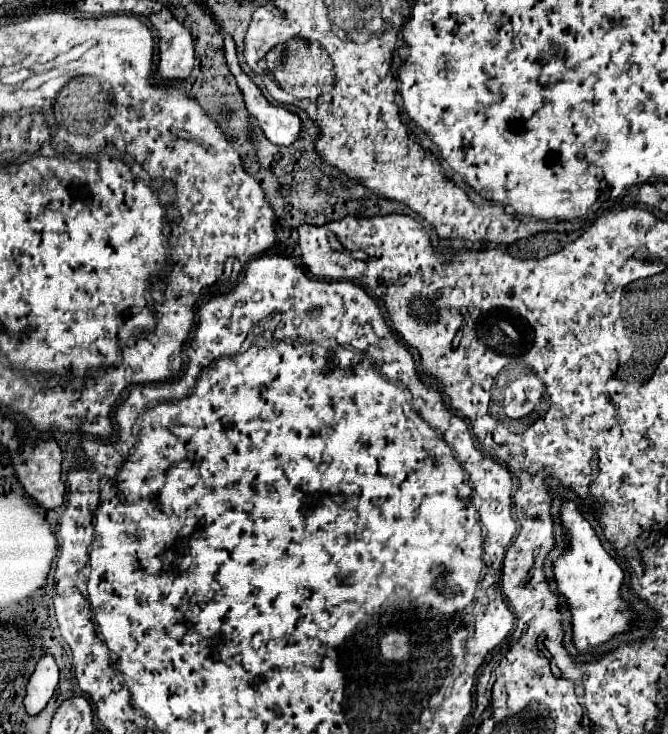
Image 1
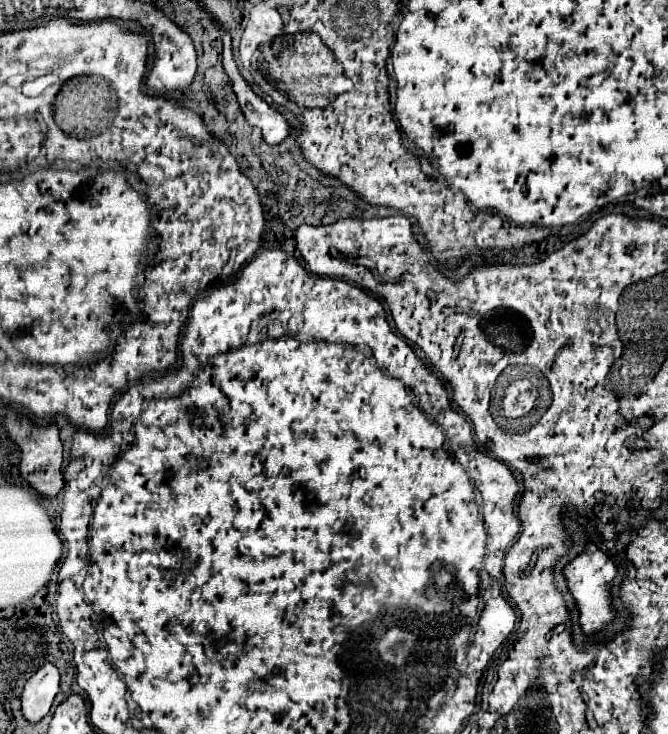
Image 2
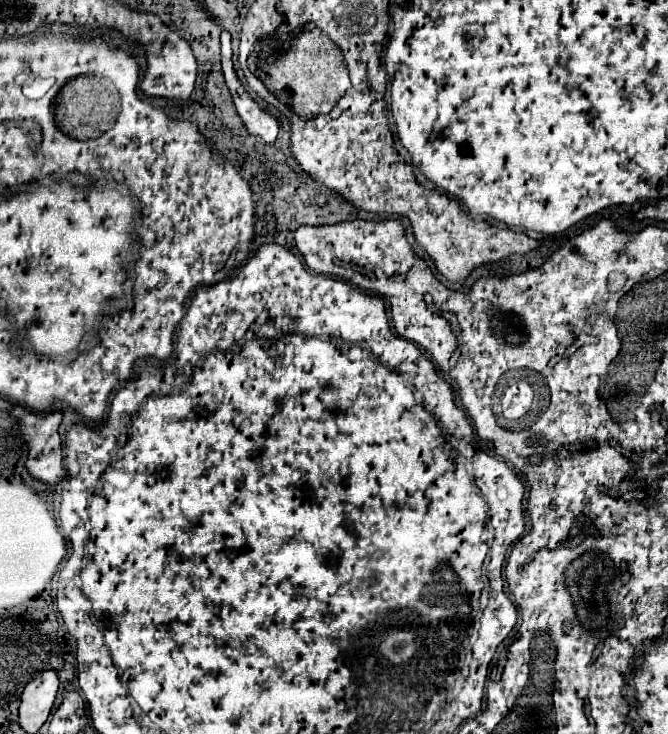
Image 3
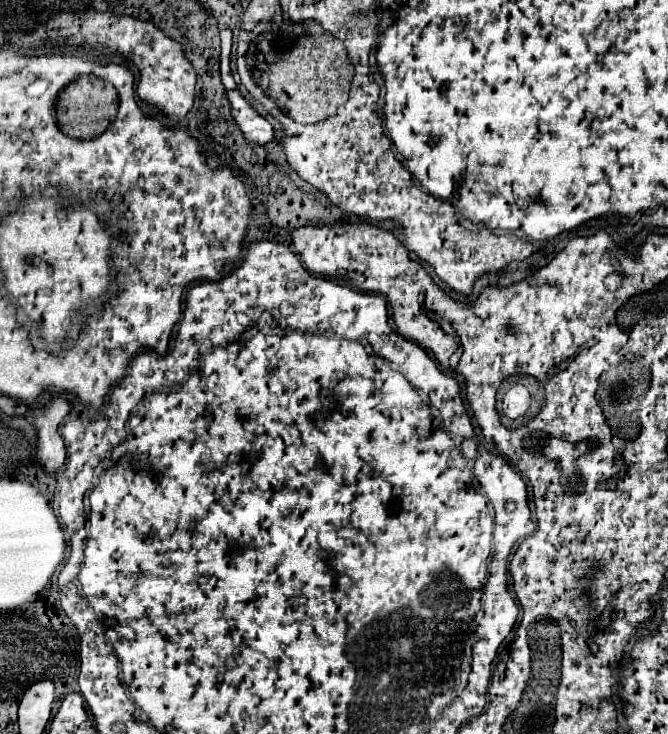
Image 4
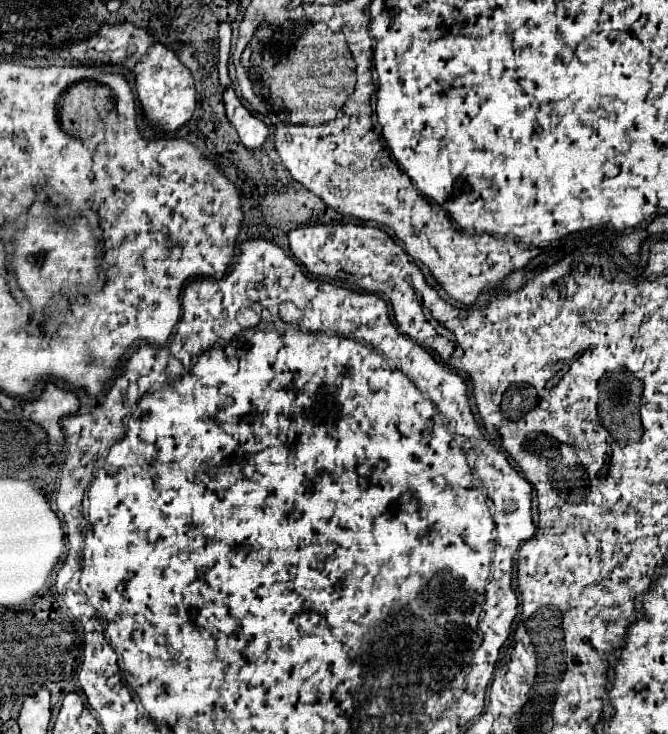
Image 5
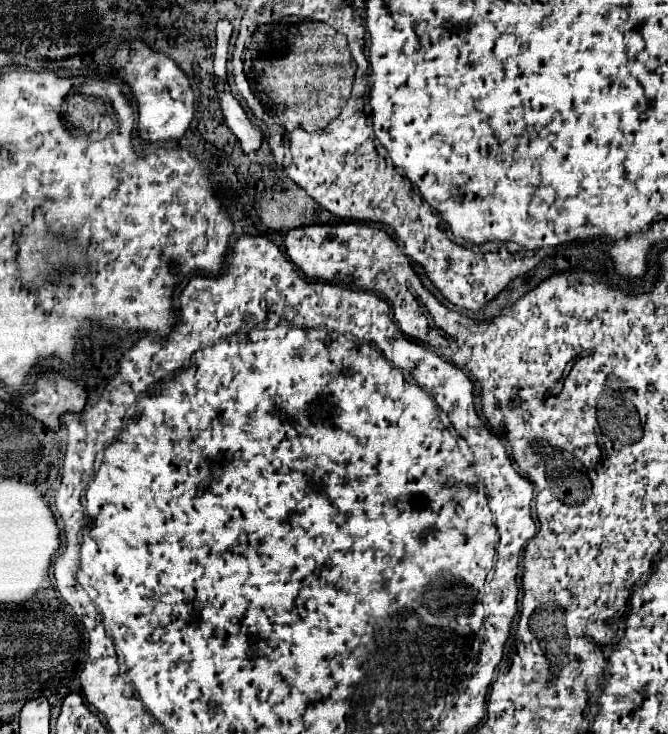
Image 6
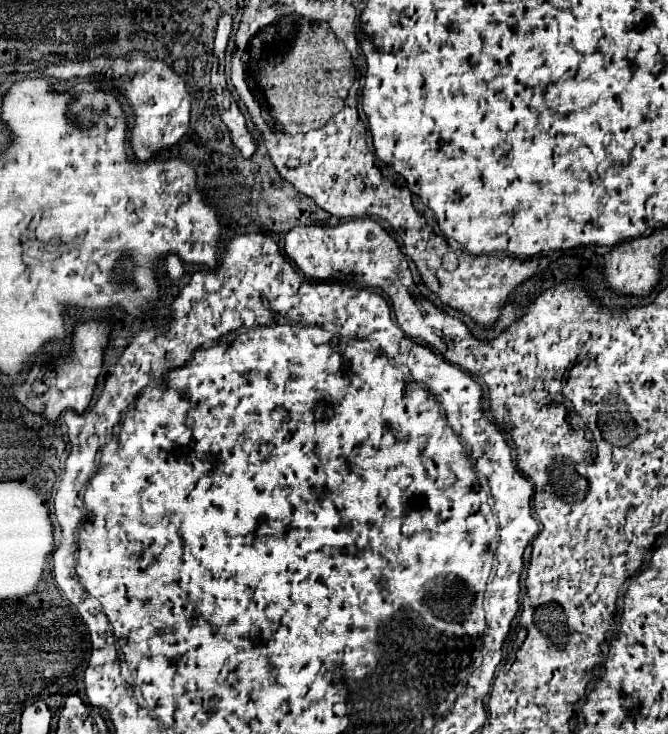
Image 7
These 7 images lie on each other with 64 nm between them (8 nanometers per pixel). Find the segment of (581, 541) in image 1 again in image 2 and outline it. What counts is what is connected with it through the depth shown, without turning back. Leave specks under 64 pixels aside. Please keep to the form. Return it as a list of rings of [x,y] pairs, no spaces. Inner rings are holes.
[[[590,544],[584,554],[580,554],[574,562],[570,562],[564,568],[564,576],[568,580],[568,588],[578,604],[580,626],[582,626],[584,634],[594,634],[594,632],[602,630],[614,618],[614,610],[610,606],[610,592],[608,592],[610,580],[616,576],[616,566],[612,564],[612,560],[602,550],[598,550],[594,544]]]

